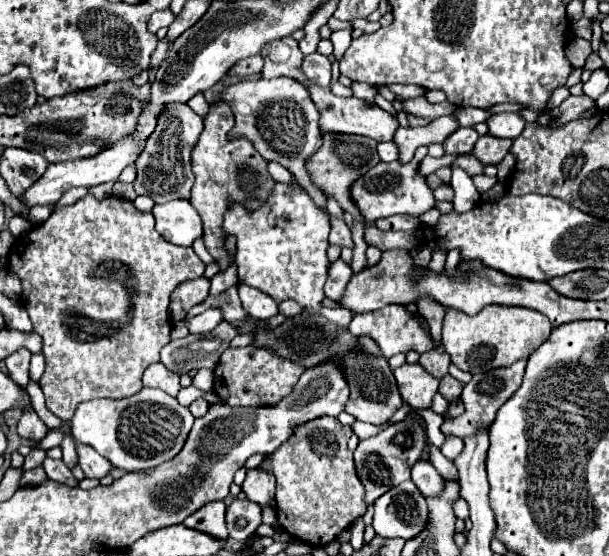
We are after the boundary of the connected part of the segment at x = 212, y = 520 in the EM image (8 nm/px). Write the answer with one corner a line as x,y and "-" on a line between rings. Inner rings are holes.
220,500
218,502
208,502
198,512
188,516
184,520
184,526
200,530
200,532
206,532
206,534
216,536
216,538
226,538
228,536
228,528
226,528
224,512
226,512
226,504
224,502
220,502

